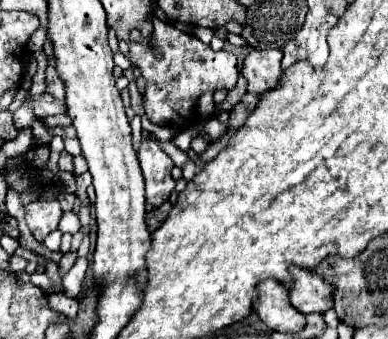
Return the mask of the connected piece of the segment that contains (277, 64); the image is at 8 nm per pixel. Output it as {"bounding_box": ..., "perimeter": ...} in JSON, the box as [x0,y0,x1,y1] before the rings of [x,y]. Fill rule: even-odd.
{"bounding_box":[241,50,281,92],"perimeter":[[[251,50],[247,56],[245,56],[245,64],[243,64],[243,70],[241,74],[245,76],[247,80],[247,90],[249,92],[263,92],[263,90],[271,90],[273,86],[277,86],[279,82],[279,76],[281,76],[281,50]]]}

